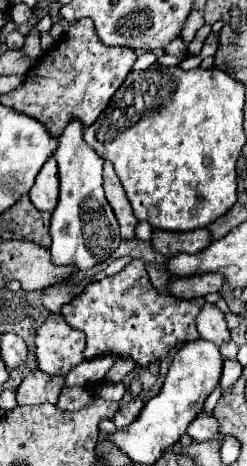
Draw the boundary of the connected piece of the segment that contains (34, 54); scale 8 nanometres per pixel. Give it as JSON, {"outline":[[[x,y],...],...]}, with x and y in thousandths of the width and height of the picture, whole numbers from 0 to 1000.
{"outline":[[[126,60],[126,69],[117,69],[117,77],[109,77],[109,86],[101,86],[101,99],[85,103],[117,124],[158,124],[158,116],[166,116],[166,99],[158,99],[158,73]]]}

